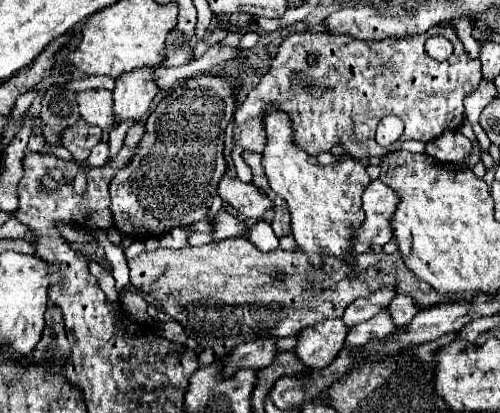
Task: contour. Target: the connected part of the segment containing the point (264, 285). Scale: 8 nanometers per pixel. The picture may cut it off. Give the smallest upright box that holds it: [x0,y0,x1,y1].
[126,239,454,357]

